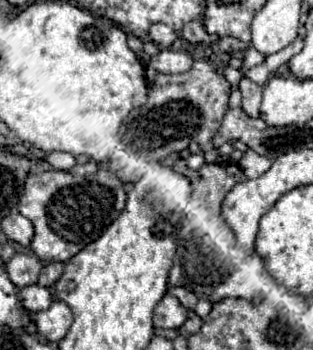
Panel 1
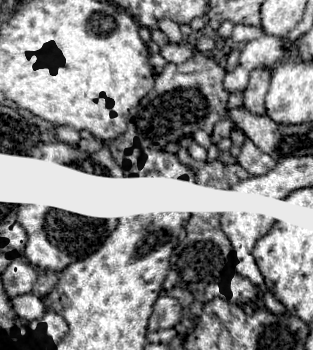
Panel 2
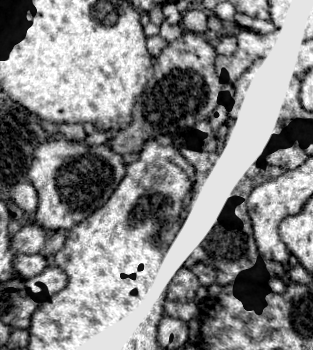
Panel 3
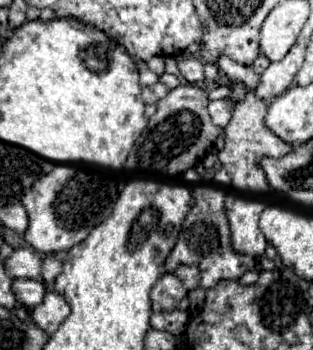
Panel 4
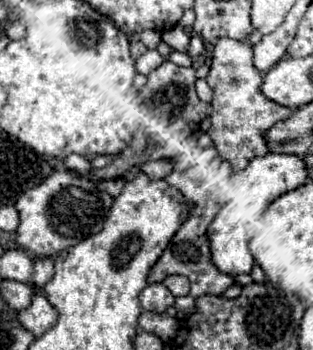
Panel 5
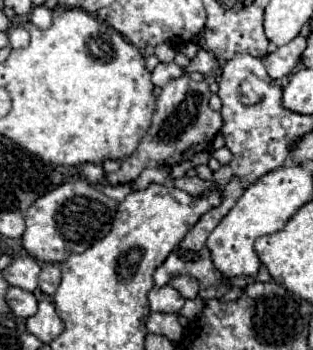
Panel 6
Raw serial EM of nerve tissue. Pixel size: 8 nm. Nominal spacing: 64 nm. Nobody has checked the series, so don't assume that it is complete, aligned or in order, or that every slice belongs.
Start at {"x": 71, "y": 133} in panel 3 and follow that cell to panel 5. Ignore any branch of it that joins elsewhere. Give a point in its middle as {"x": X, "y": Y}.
{"x": 77, "y": 163}

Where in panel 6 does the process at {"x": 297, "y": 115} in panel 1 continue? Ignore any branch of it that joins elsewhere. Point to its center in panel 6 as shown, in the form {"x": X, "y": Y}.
{"x": 310, "y": 90}

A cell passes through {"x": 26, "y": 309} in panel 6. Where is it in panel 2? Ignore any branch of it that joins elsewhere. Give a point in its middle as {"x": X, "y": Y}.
{"x": 30, "y": 307}

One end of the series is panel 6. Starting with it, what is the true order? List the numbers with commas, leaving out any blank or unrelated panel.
6, 5, 4, 3, 2, 1

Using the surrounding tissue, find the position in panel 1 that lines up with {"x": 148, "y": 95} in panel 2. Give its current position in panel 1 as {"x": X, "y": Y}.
{"x": 141, "y": 108}

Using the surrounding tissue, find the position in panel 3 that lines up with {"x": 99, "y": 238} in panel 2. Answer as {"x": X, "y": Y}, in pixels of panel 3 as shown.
{"x": 107, "y": 188}

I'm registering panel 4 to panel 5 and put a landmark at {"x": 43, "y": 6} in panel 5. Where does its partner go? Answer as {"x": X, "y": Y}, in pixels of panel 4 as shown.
{"x": 54, "y": 34}

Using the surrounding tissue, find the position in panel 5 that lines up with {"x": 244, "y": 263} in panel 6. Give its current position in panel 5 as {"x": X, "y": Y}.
{"x": 237, "y": 261}

